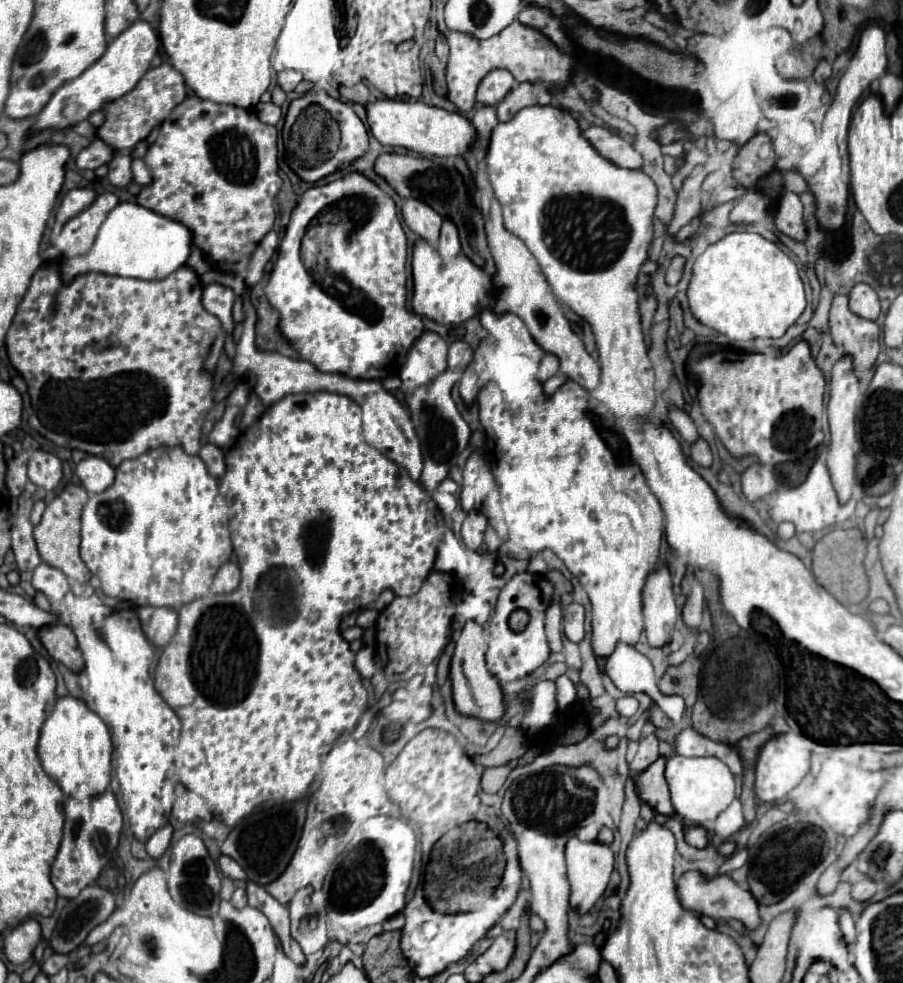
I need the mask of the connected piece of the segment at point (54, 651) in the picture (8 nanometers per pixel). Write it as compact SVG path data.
M58 623L54 627L40 629L40 639L42 639L44 647L48 649L48 653L56 661L64 663L72 673L80 673L84 669L84 657L78 649L76 635L72 633L70 627Z

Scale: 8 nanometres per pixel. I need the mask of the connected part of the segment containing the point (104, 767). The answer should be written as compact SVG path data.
M72 695L58 697L54 711L44 721L38 741L38 755L44 771L54 777L66 795L76 799L98 795L106 791L110 783L110 761L112 761L112 739L106 723L88 709L82 699Z

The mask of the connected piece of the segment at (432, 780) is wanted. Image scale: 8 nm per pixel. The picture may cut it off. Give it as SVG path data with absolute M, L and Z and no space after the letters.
M426 729L420 735L416 735L404 751L394 759L388 773L388 783L392 783L388 795L390 801L400 807L400 815L406 817L412 823L418 823L422 829L422 845L434 845L446 831L452 827L458 827L462 823L474 821L480 813L480 799L478 799L478 787L480 787L480 775L476 771L474 761L466 755L460 741L440 729Z

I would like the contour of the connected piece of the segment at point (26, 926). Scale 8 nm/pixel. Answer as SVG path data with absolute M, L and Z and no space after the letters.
M34 919L24 921L24 923L16 925L6 935L6 939L4 939L4 953L6 953L10 963L20 965L20 963L30 959L30 955L36 949L38 941L40 941L40 925Z

